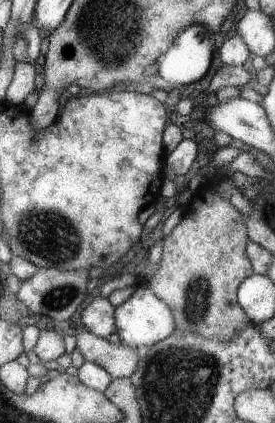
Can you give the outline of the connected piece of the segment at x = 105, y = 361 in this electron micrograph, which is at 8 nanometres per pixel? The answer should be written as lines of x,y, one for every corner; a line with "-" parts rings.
86,329
75,336
75,341
83,360
103,368
112,380
129,379
135,371
138,362
135,349
124,346
122,343
110,343
107,339
98,338

